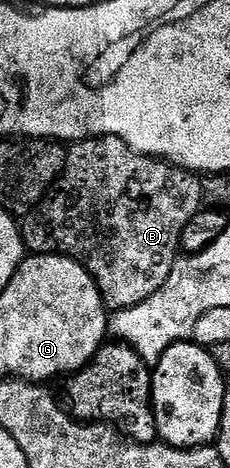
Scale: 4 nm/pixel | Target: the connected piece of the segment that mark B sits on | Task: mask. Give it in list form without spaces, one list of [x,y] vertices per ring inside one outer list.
[[[95,136],[89,140],[80,140],[67,151],[66,168],[58,179],[58,183],[51,188],[45,200],[25,217],[26,224],[24,222],[21,225],[23,242],[31,253],[39,256],[68,256],[77,264],[84,265],[90,277],[93,278],[94,285],[98,287],[98,293],[102,296],[102,302],[107,309],[119,312],[125,308],[140,306],[140,302],[152,298],[152,294],[156,294],[156,290],[160,290],[160,286],[168,282],[168,274],[172,274],[172,266],[180,256],[179,244],[184,226],[197,212],[203,211],[202,183],[203,181],[195,173],[188,172],[184,168],[167,164],[165,160],[160,160],[157,156],[141,156],[140,153],[133,152],[123,140],[115,136]]]

